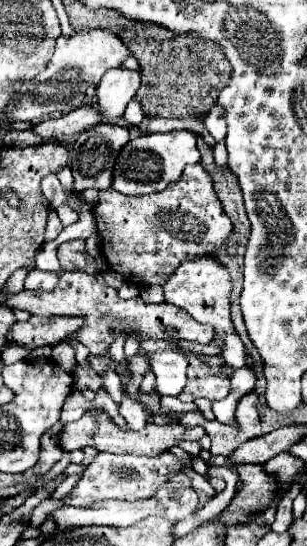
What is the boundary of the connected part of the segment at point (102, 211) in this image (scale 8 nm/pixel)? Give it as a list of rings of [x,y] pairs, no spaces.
[[[197,163],[185,167],[181,179],[171,183],[169,189],[151,195],[129,197],[121,195],[115,189],[99,191],[99,203],[93,207],[93,217],[97,221],[97,233],[101,237],[101,251],[109,269],[121,273],[129,285],[149,287],[161,285],[181,261],[191,259],[195,255],[213,255],[225,243],[231,233],[231,221],[223,213],[221,203],[213,191],[211,175]]]

